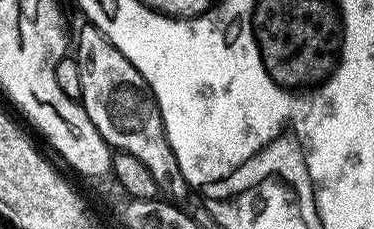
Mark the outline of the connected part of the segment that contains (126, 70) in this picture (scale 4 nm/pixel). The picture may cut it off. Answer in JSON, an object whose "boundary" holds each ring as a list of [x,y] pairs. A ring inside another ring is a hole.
{"boundary":[[[83,23],[79,29],[77,60],[81,71],[81,104],[89,115],[93,127],[97,127],[97,131],[107,140],[112,150],[126,151],[129,155],[141,159],[141,163],[145,163],[145,167],[153,171],[153,179],[157,179],[157,187],[164,198],[179,199],[175,197],[188,196],[187,181],[181,175],[181,167],[177,167],[177,159],[169,147],[163,130],[161,111],[141,71],[137,71],[137,67],[133,67],[133,63],[129,63],[129,59],[125,59],[125,55],[121,55],[117,47],[113,47],[111,40],[96,25],[90,23]]]}

